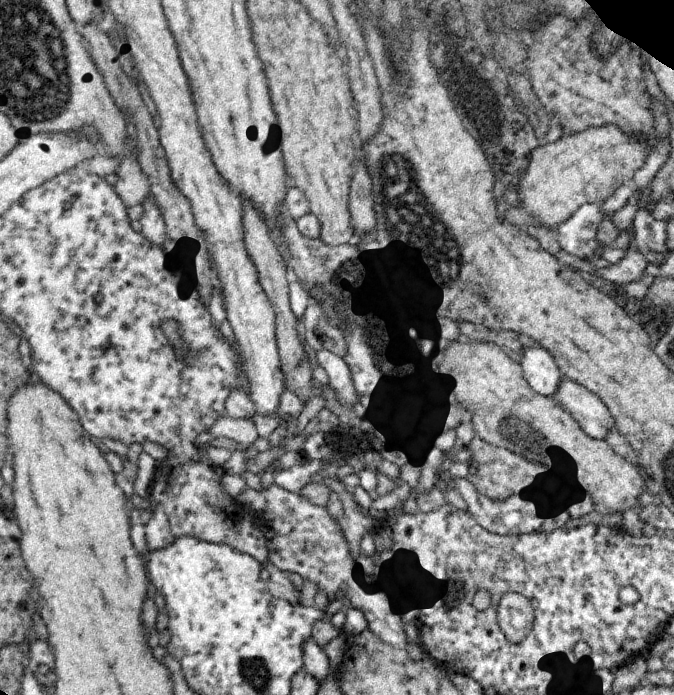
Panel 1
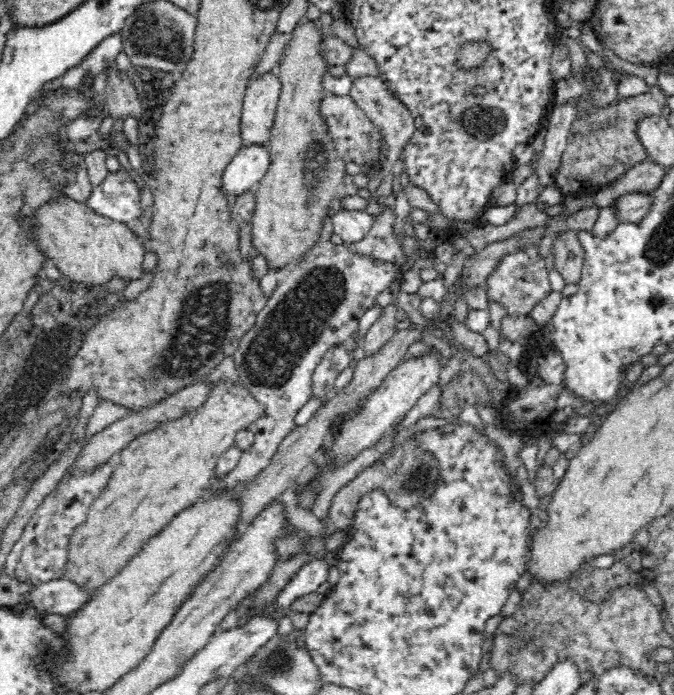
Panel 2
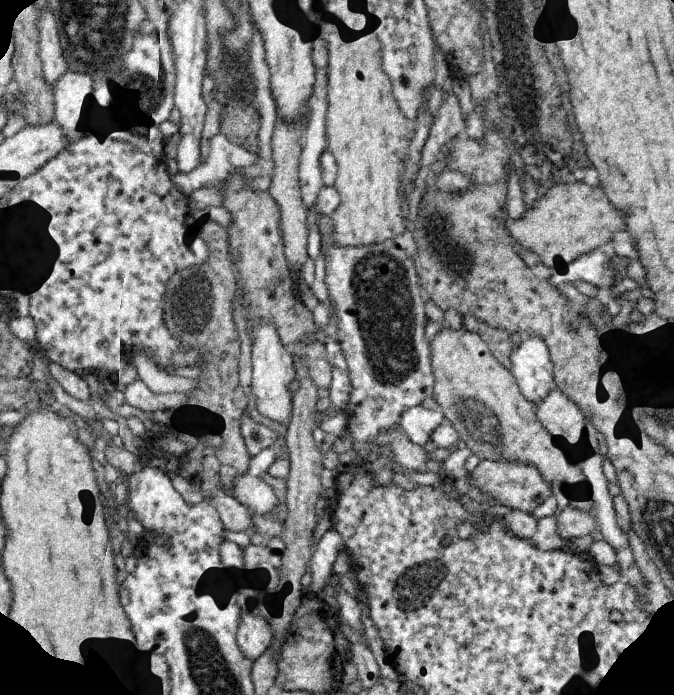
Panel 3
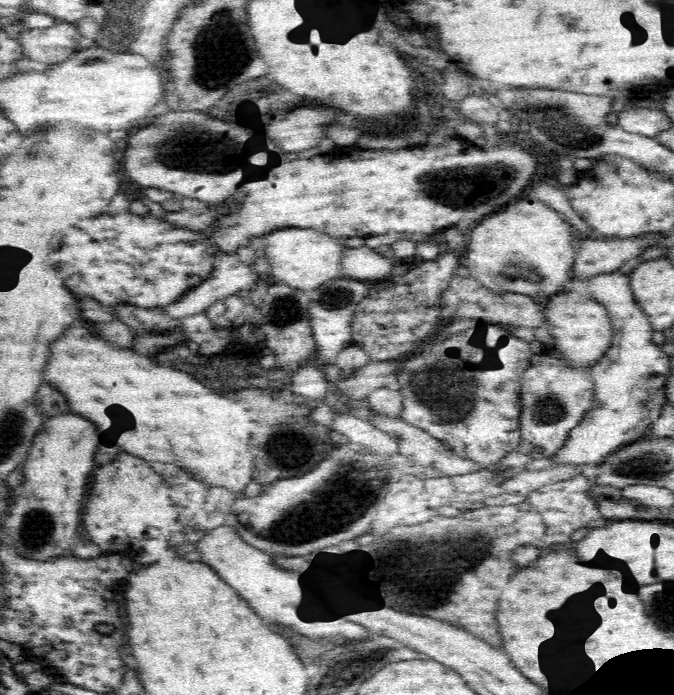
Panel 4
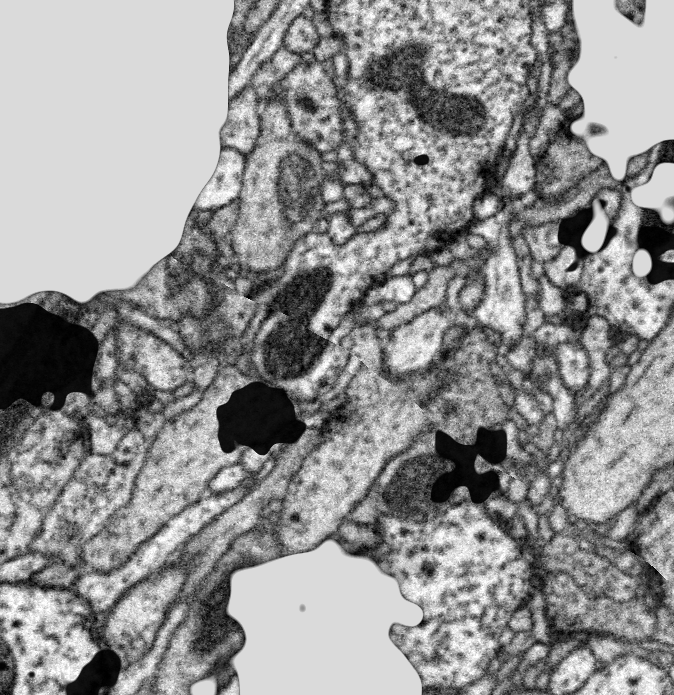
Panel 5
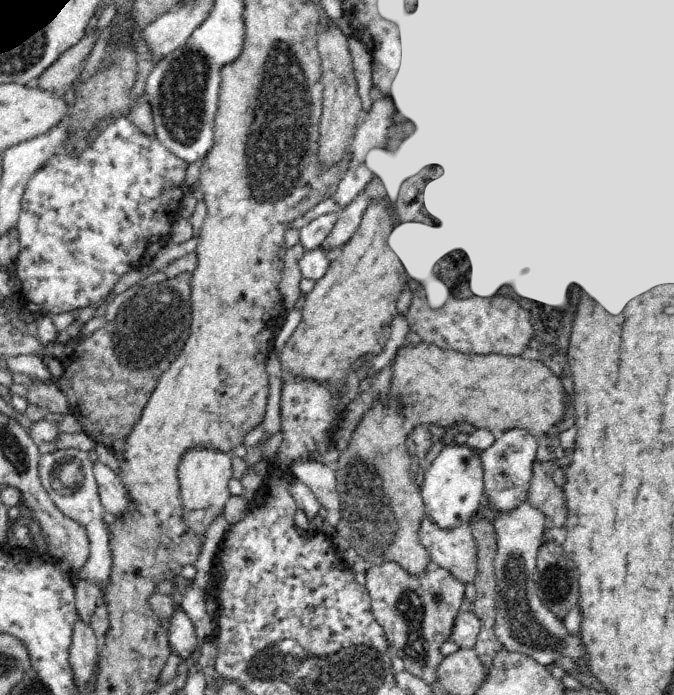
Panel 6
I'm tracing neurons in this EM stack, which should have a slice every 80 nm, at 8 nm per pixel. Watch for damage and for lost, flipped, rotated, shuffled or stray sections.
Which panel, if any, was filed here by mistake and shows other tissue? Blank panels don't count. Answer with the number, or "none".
4

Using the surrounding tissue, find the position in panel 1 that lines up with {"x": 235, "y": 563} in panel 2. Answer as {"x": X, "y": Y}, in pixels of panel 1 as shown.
{"x": 203, "y": 150}

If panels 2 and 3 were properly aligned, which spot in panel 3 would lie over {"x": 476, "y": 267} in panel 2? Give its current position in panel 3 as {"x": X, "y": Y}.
{"x": 307, "y": 490}

